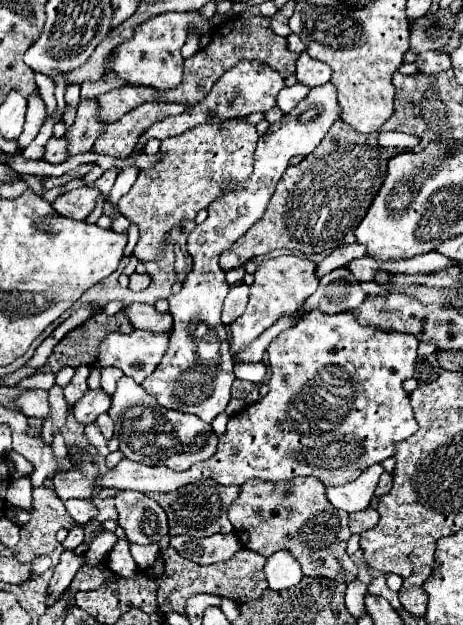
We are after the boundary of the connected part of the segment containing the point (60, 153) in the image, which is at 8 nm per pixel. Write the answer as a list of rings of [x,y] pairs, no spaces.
[[[52,137],[52,139],[46,143],[46,147],[44,147],[42,159],[48,161],[48,163],[52,163],[52,165],[58,165],[58,163],[66,161],[68,155],[66,155],[66,145],[64,145],[64,141]]]

